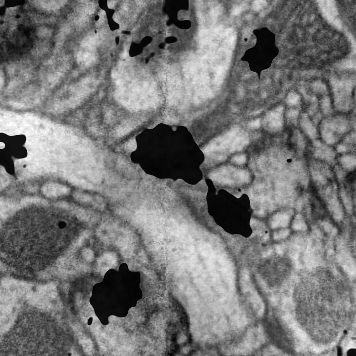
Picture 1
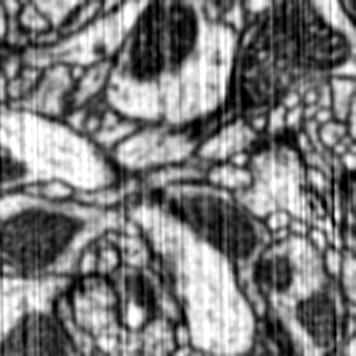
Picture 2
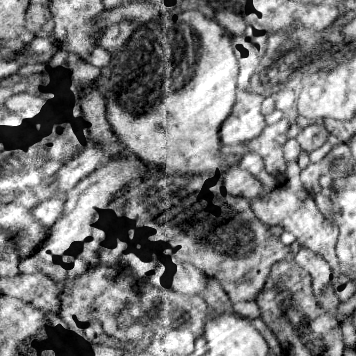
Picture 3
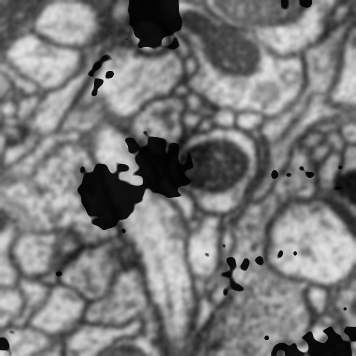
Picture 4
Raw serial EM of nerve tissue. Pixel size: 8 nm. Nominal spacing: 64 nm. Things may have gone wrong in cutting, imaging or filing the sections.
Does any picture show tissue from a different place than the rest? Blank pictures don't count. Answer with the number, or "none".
4

